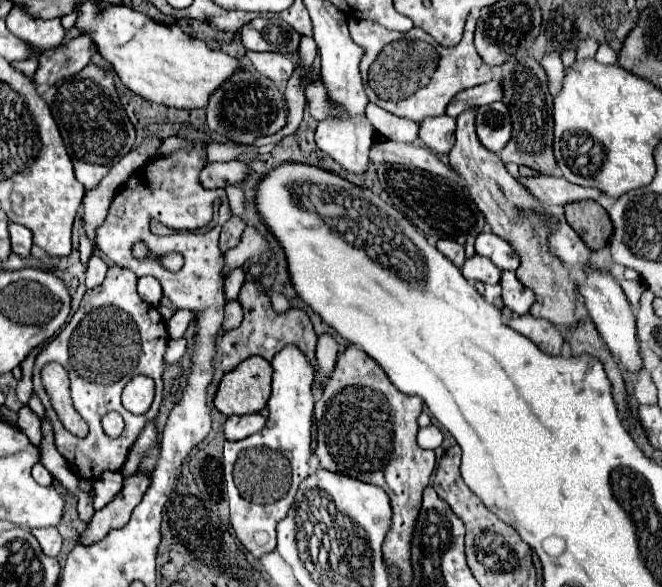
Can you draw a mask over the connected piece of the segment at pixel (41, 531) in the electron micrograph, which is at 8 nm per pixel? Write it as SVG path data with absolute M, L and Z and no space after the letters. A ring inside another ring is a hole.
M36 528L32 530L32 534L36 536L36 540L40 542L42 550L46 556L52 556L56 558L60 554L60 548L62 548L62 536L58 534L56 528Z

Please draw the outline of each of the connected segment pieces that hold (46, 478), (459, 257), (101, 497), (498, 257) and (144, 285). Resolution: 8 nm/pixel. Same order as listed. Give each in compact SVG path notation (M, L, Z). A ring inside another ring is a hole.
M36 464L36 466L32 468L32 478L34 478L40 486L50 486L50 484L52 484L52 476L50 476L50 472L48 472L46 468L42 468L40 464Z
M442 238L442 240L438 240L438 250L448 258L448 260L452 260L458 268L462 268L462 264L464 264L464 246L462 244L458 244L458 242L454 242L454 240L450 240L450 238Z
M106 472L104 478L94 482L94 508L104 508L122 488L122 474L120 472Z
M492 232L478 234L476 254L490 258L500 270L516 270L518 268L518 256L512 250L512 246Z
M142 276L142 278L138 278L138 294L150 306L158 306L158 302L162 298L160 282L154 276Z

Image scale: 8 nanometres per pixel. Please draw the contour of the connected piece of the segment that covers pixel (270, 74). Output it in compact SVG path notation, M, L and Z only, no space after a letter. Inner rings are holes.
M246 52L246 58L252 66L264 74L266 78L274 80L278 86L284 86L294 72L294 62L288 54L278 52Z

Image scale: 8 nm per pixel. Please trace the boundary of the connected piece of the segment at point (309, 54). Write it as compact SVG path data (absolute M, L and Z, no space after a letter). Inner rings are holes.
M302 36L300 38L300 48L298 48L298 52L300 52L300 62L304 62L304 66L312 66L312 62L314 62L314 58L316 58L316 42L314 42L314 38L308 38L308 36Z

